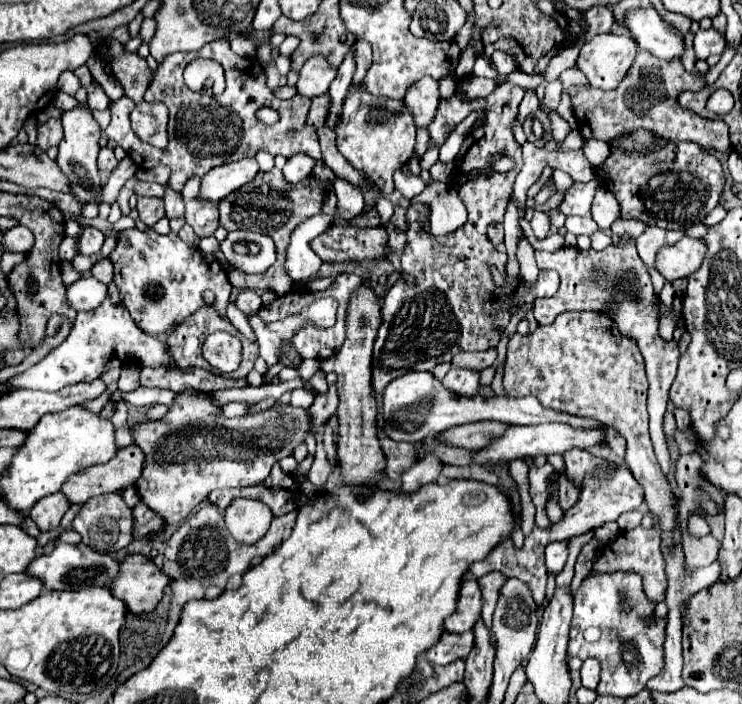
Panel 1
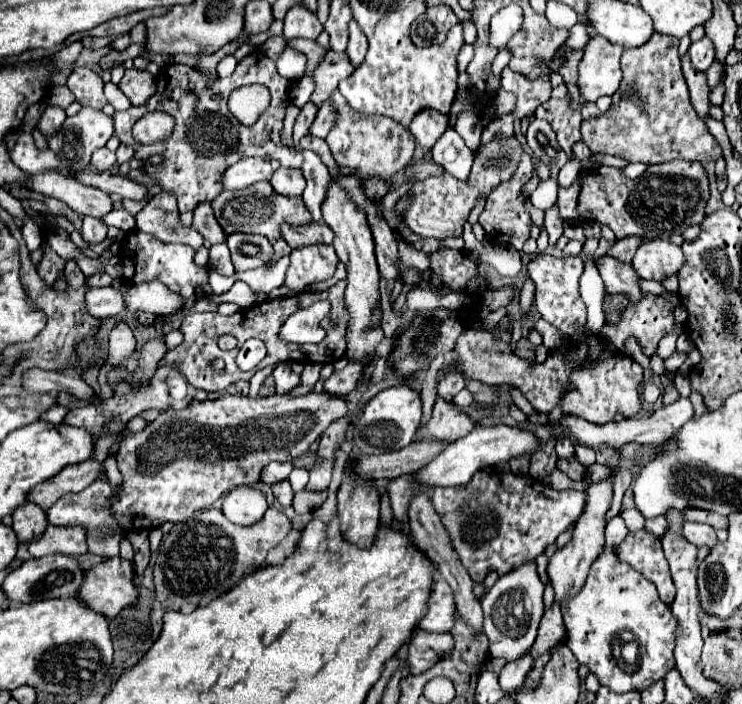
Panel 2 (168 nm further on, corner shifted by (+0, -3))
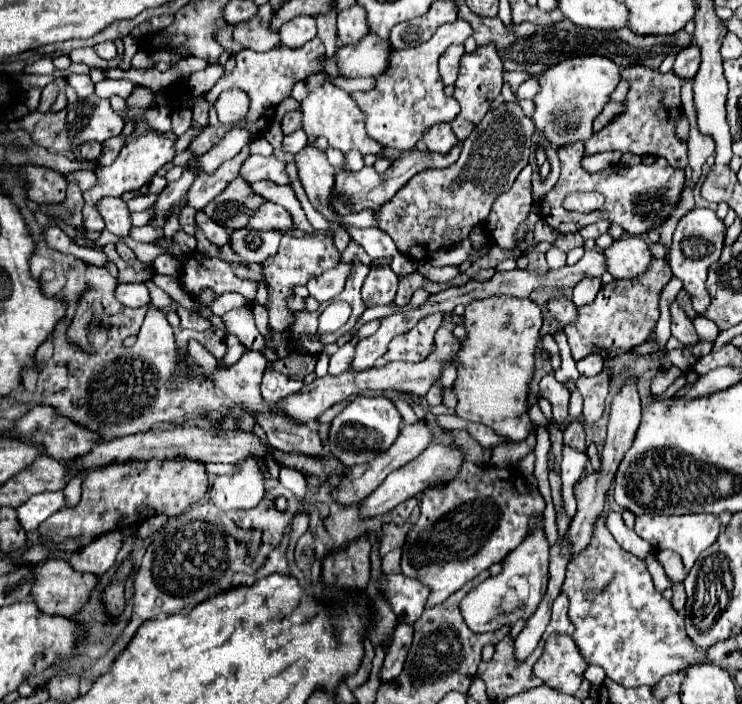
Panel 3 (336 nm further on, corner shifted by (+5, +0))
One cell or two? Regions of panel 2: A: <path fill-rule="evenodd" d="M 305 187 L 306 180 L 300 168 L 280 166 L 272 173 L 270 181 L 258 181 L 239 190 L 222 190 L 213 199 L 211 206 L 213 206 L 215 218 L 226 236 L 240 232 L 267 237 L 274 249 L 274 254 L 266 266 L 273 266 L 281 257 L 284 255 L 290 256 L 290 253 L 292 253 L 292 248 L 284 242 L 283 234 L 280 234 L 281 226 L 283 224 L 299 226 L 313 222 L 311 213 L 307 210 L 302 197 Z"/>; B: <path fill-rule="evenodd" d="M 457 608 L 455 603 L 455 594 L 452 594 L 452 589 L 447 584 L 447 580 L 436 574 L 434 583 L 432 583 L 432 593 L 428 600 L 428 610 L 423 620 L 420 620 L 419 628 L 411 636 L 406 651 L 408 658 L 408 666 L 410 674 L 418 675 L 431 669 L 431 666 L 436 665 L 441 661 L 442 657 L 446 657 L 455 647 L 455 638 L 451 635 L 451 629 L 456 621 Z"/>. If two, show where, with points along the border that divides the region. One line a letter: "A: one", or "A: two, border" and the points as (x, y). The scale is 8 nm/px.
A: two, border (270, 181), (270, 184), (281, 194), (301, 196)
B: two, border (419, 629), (434, 631), (449, 632)

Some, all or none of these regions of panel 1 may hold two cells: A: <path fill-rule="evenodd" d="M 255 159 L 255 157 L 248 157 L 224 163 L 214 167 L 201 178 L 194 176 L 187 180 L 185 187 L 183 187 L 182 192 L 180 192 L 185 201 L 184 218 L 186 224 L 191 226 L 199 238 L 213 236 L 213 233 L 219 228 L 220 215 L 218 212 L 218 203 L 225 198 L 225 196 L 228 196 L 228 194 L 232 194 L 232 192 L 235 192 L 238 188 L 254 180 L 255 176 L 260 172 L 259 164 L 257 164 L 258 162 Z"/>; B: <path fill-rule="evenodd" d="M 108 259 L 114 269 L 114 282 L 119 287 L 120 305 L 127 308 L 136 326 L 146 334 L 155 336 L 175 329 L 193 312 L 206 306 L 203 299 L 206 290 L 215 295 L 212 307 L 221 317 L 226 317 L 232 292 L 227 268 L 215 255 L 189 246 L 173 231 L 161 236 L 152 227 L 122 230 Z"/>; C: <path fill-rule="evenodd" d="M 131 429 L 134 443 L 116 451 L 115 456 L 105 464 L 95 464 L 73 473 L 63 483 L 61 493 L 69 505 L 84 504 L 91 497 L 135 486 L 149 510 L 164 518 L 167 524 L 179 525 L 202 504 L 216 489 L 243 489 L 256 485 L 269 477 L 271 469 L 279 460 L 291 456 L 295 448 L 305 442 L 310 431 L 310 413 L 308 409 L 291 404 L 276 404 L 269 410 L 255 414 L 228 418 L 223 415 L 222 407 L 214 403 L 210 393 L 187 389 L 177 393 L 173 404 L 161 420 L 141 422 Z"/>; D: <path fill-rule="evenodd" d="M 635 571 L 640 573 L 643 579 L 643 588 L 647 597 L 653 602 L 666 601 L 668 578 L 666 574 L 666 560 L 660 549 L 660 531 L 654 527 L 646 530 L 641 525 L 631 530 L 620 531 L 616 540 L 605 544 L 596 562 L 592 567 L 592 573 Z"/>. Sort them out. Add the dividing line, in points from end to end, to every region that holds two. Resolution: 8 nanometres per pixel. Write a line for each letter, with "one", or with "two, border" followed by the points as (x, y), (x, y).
A: two, border (201, 178), (199, 182), (199, 195), (203, 199), (209, 199), (217, 205)
B: one
C: two, border (134, 442), (143, 454), (141, 469), (134, 483), (135, 485)
D: one

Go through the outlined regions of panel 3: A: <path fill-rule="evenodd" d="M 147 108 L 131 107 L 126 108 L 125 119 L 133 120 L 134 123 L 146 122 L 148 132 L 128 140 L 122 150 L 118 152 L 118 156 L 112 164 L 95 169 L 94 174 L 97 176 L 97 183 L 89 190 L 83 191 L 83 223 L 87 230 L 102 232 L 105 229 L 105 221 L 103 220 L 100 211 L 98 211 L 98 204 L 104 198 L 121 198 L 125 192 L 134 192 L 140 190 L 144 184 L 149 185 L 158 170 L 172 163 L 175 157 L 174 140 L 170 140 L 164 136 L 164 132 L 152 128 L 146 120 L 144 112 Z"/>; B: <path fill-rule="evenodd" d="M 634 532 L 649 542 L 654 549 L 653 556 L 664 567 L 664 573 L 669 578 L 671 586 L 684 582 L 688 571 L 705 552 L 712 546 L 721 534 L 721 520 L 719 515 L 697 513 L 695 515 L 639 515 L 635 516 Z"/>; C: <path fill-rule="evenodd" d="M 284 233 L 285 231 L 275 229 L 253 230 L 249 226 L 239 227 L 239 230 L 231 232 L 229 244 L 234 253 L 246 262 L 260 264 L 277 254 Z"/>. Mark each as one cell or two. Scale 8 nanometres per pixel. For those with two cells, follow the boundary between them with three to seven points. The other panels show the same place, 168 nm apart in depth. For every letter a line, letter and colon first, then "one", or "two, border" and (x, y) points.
A: one
B: two, border (654, 551), (666, 549), (674, 551), (679, 555), (687, 572)
C: one

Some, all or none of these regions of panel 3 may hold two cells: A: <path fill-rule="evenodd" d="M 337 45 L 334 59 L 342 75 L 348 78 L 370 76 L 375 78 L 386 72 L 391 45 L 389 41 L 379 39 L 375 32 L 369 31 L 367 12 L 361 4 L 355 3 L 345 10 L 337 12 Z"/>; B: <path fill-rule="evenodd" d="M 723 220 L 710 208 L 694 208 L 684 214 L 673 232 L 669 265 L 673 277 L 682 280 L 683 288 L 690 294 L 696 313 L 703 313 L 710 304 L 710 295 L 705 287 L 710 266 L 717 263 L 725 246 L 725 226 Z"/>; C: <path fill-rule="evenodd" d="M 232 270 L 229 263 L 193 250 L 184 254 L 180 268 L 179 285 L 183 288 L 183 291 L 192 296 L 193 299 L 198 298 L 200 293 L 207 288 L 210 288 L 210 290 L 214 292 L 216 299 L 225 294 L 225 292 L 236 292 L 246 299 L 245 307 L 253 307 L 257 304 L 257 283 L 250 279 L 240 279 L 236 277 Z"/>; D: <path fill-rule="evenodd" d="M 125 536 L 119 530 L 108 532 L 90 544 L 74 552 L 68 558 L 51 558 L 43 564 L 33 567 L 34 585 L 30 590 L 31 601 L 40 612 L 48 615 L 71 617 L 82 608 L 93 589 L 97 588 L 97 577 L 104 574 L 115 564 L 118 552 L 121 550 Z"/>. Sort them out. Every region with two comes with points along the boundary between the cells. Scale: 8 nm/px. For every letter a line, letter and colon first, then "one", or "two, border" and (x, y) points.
A: two, border (369, 31), (356, 43), (338, 46)
B: one
C: one
D: two, border (63, 560), (67, 561), (73, 569), (93, 573), (96, 577)

